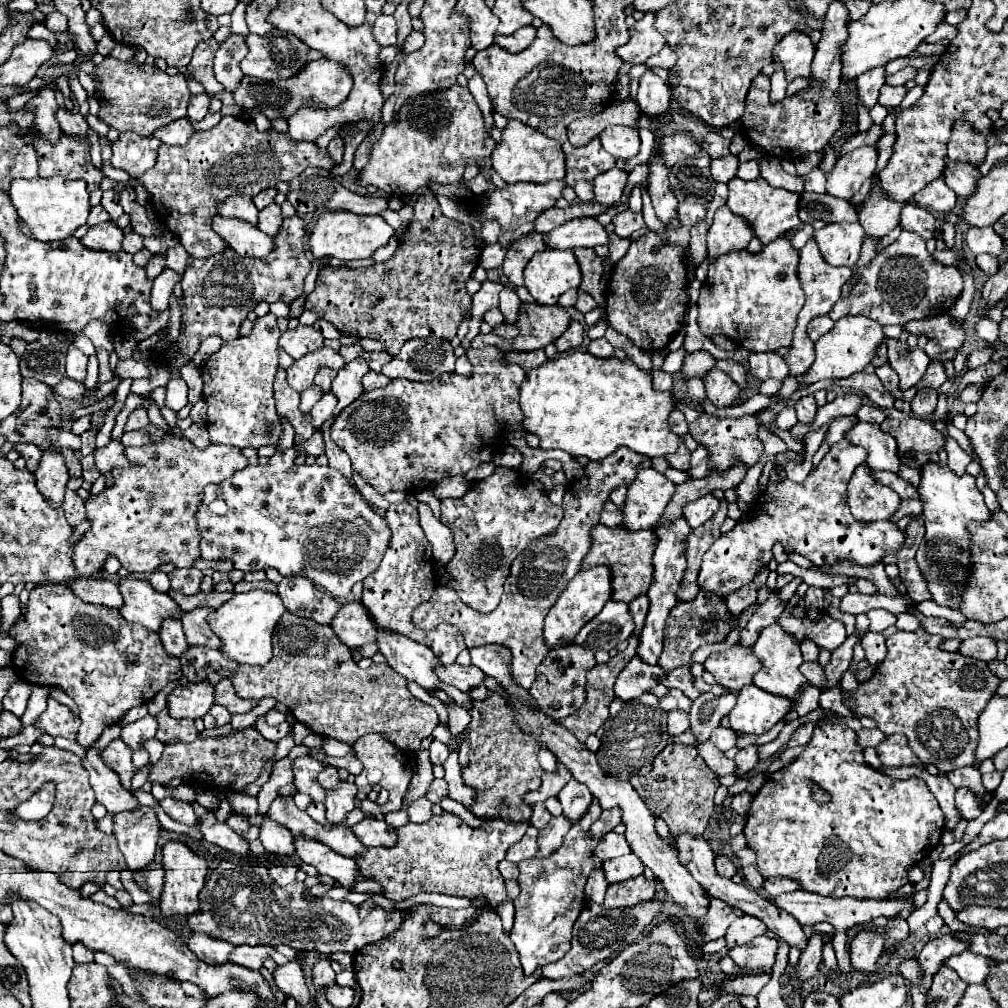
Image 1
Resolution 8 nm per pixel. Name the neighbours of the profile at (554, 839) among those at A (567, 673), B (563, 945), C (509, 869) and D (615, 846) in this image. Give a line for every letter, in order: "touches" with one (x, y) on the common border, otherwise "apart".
A: apart
B: touches (558, 846)
C: apart
D: apart

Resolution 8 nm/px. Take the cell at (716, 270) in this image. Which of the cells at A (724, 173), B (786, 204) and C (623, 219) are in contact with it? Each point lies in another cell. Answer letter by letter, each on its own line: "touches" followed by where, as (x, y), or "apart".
A: apart
B: touches (774, 240)
C: apart

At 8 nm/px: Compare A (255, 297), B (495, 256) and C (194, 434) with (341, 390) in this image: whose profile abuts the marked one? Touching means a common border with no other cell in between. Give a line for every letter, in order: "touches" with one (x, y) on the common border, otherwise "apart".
A: apart
B: apart
C: apart

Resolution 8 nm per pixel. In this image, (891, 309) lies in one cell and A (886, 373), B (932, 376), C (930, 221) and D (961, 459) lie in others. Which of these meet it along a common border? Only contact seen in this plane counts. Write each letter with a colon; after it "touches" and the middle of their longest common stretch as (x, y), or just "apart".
A: apart
B: apart
C: touches (916, 233)
D: apart

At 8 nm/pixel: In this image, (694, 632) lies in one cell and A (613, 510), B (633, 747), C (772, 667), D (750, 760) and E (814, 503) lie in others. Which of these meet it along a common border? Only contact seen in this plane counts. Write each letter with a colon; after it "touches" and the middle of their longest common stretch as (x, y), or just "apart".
A: apart
B: apart
C: apart
D: apart
E: touches (713, 592)

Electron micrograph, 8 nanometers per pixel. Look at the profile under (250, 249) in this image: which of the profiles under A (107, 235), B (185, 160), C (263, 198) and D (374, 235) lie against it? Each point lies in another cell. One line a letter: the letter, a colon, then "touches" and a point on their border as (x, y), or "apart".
A: apart
B: touches (217, 232)
C: apart
D: apart

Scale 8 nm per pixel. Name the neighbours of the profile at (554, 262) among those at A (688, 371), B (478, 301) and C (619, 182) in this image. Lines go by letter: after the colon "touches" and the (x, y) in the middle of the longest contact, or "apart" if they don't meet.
A: apart
B: apart
C: apart

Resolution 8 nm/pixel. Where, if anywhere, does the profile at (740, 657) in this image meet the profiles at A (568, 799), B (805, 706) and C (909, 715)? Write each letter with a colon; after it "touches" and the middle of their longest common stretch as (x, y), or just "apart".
A: apart
B: apart
C: apart

